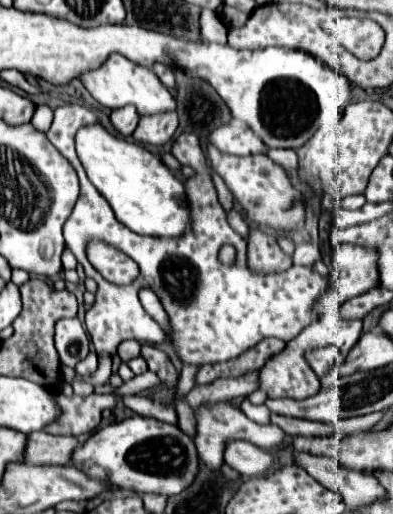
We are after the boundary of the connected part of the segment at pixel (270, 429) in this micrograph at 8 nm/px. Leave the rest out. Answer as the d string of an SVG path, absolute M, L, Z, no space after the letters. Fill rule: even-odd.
M217 403L217 405L203 405L195 411L197 415L197 437L195 437L195 445L197 445L197 451L199 451L199 457L207 463L209 469L217 471L221 465L223 465L223 451L225 451L225 445L233 439L243 439L243 441L249 441L253 445L259 445L261 449L273 449L277 445L283 443L285 439L285 433L277 427L277 425L259 425L259 423L253 423L251 419L245 417L243 411L231 407L229 403Z

